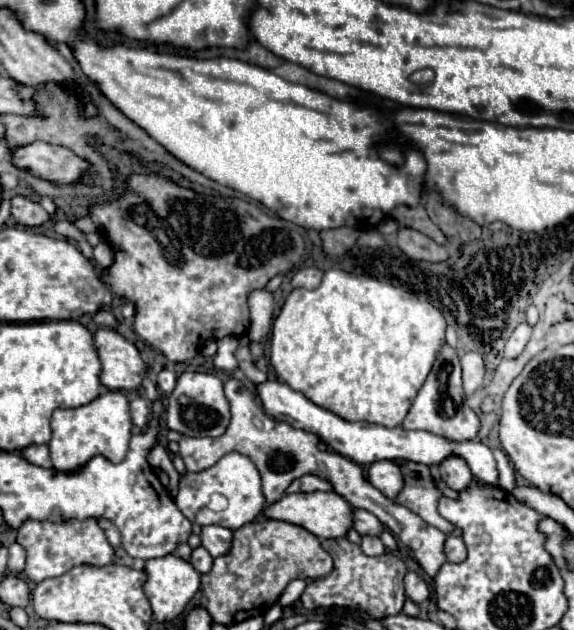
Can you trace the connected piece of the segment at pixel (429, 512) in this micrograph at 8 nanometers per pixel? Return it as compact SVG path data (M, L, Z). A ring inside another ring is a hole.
M401 463L401 473L403 473L405 487L393 501L411 509L425 523L441 529L443 533L451 533L455 529L455 525L445 521L437 511L437 505L439 505L439 499L443 497L443 493L437 487L429 467L417 465L417 463Z

